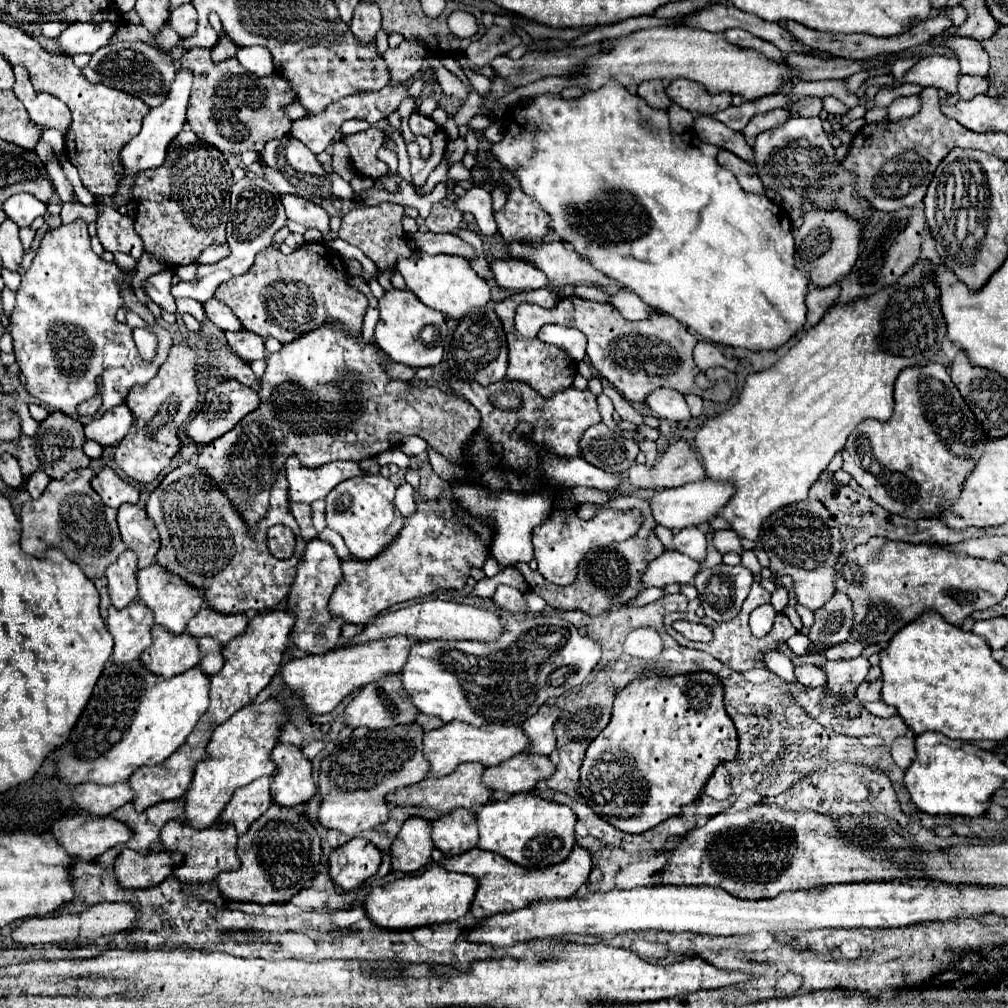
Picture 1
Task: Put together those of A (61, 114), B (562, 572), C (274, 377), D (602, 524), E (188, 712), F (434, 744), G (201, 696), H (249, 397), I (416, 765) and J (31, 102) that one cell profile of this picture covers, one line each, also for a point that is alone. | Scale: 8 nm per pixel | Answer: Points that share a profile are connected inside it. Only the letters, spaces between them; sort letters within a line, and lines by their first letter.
A J
B D
C
E G
F
H
I

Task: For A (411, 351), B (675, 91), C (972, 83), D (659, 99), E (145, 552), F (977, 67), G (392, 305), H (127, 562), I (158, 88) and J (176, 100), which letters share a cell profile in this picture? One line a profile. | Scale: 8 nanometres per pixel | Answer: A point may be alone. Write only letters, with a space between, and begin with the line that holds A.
A G
B
C
D
E
F
H
I
J

